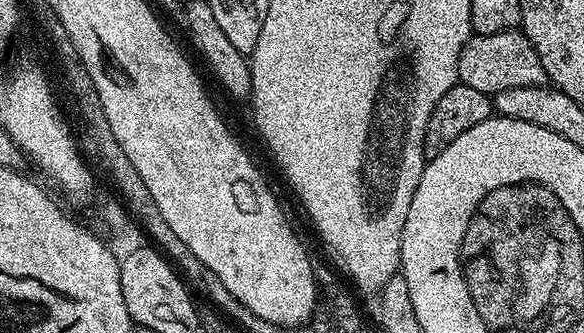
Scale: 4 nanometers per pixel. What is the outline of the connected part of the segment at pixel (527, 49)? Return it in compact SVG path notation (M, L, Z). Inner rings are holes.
M511 30L500 34L471 35L470 41L460 50L458 79L493 98L500 90L510 90L512 86L543 86L547 83L546 71L540 62L540 54L521 30Z

